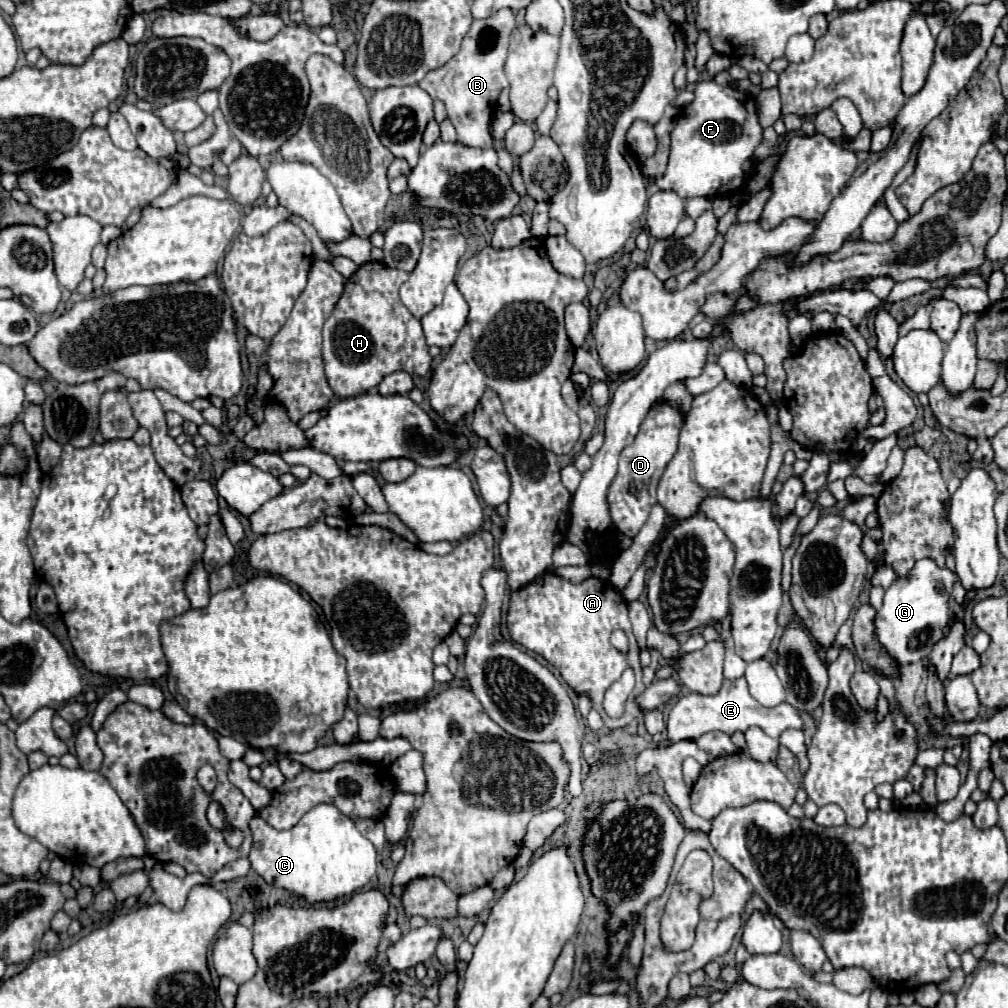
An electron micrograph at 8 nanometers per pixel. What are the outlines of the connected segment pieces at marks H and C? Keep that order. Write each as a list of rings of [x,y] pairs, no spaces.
[[[370,261],[344,283],[344,291],[330,319],[324,323],[322,345],[326,379],[336,397],[346,399],[362,395],[374,389],[384,375],[394,371],[406,371],[420,377],[430,371],[432,357],[420,319],[416,319],[398,297],[398,289],[406,279],[406,271]]]
[[[322,803],[312,807],[298,825],[290,829],[274,829],[260,815],[250,821],[252,831],[252,869],[274,887],[288,889],[310,903],[332,901],[336,897],[360,891],[376,873],[376,849],[356,829],[354,821],[340,813],[336,805]]]

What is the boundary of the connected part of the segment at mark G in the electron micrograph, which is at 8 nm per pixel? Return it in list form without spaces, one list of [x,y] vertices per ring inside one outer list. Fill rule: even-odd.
[[[920,559],[914,565],[914,577],[900,577],[886,589],[884,605],[874,619],[874,635],[898,665],[910,665],[928,657],[932,647],[944,637],[950,623],[948,599],[956,579],[948,569],[936,567],[932,559]],[[938,581],[942,583],[942,591],[936,591]]]

